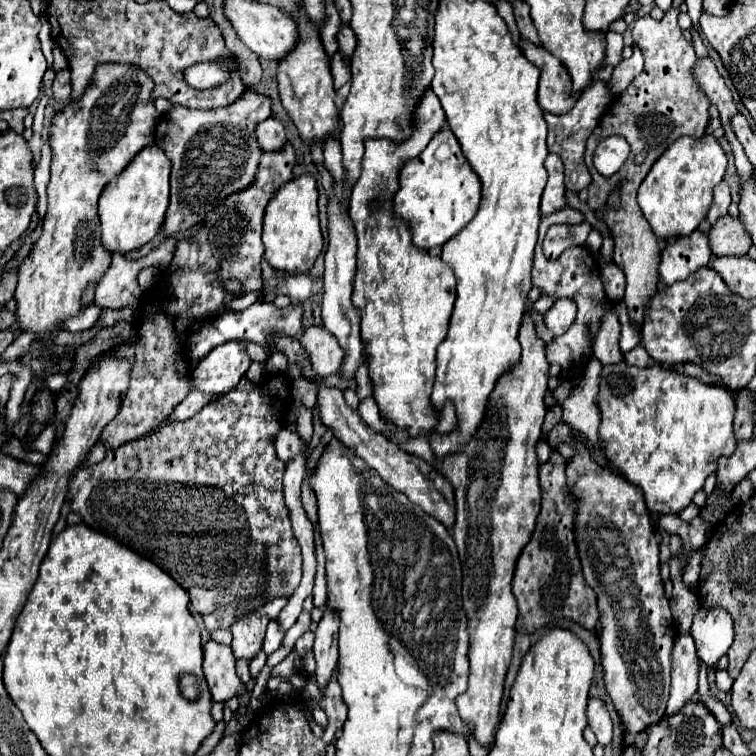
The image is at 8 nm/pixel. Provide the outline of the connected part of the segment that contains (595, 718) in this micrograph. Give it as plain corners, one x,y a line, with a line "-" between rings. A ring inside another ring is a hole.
590,698
588,708
586,708
586,716
588,716
588,724
590,724
592,732
596,734
598,742
602,746
610,744
610,740
612,740
612,718
608,714
606,704
600,698

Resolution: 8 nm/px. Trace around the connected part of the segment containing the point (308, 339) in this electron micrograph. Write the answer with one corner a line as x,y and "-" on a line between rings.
324,326
306,328
300,338
300,344
304,346
304,350
308,350
308,356
312,358
312,368
320,376
330,376
340,370
344,350

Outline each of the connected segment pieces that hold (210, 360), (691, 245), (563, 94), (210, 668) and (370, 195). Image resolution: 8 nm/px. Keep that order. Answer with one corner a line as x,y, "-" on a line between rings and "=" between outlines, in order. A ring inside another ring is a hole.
228,342
216,346
206,358
202,358
190,374
192,388
202,394
222,396
234,390
240,378
250,366
244,342
=
700,230
680,236
672,242
668,242
660,254
660,282
662,284
674,284
678,280
686,280
692,276
696,270
708,264
712,258
710,246
708,246
708,236
=
520,38
520,48
526,54
526,58
540,68
538,104
542,106
542,110
548,110
552,114
568,112
580,94
570,96
572,84
564,64
556,60
552,54
548,54
542,46
530,44
524,38
=
208,640
204,644
204,676
210,684
214,702
230,700
244,686
242,680
236,676
234,662
236,658
230,646
218,644
214,640
=
428,90
416,108
416,132
410,140
402,144
384,138
366,140
362,176
354,184
350,196
350,216
358,238
358,270
352,302
360,308
362,316
362,340
370,362
374,400
382,416
396,426
406,426
414,438
420,430
426,434
432,428
436,432
448,432
456,426
452,408
444,408
436,414
430,404
436,348
448,332
448,320
456,298
456,278
438,256
412,244
408,226
392,216
392,196
398,190
398,172
402,164
418,156
444,122
446,114
440,100
-
372,200
376,200
380,208
376,206
376,210
370,210
368,202

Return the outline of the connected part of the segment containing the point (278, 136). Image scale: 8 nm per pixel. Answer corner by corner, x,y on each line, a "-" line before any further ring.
270,116
260,122
260,126
256,126
256,140
260,142
262,150
280,150
286,142
286,130
278,118

